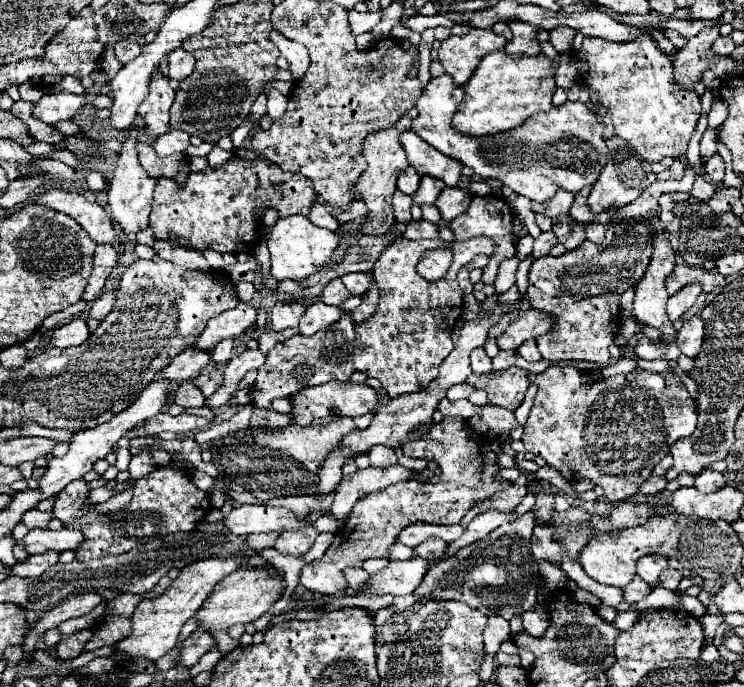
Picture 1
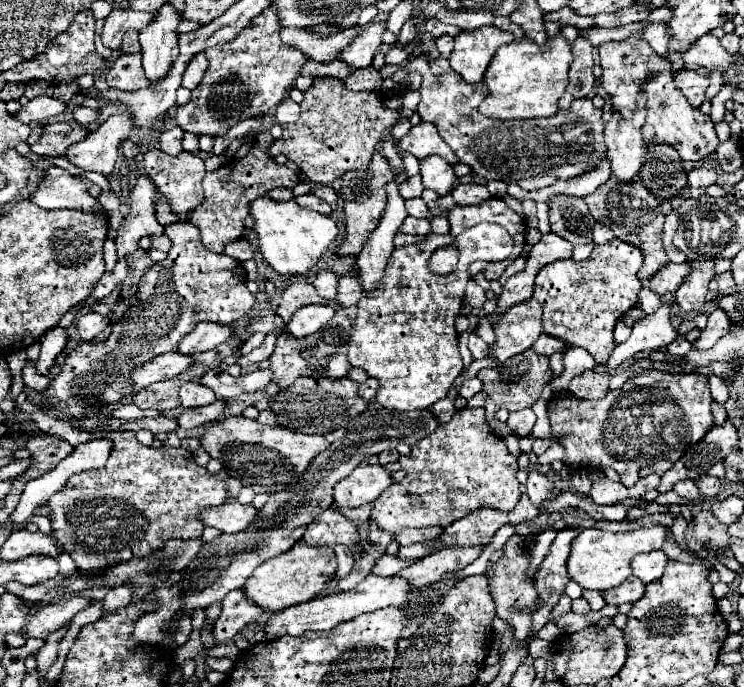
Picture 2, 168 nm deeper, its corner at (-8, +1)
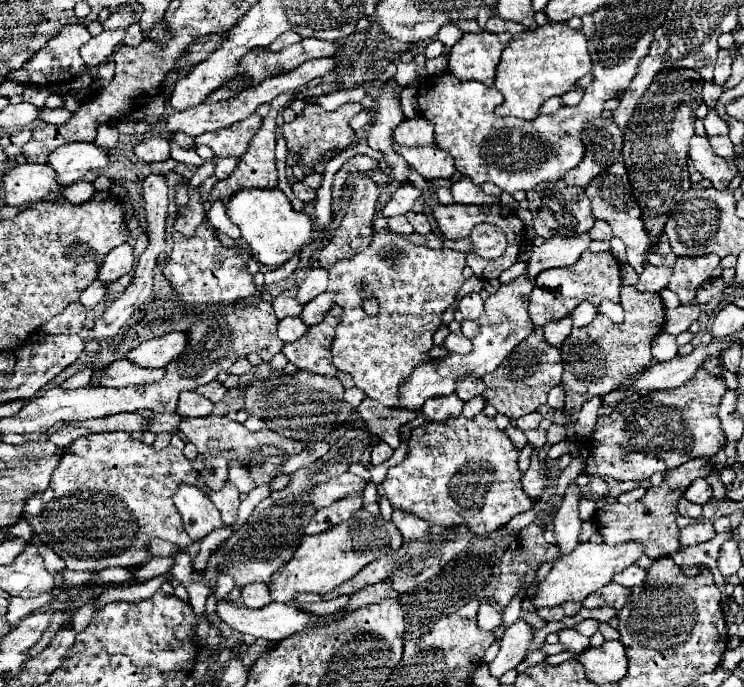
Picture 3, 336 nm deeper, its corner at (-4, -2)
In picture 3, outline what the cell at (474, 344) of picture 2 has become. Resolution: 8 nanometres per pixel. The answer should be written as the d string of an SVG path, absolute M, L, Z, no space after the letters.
M450 334L446 340L444 340L444 346L450 350L450 352L458 352L458 354L468 354L470 348L472 348L472 342L462 336L462 334Z

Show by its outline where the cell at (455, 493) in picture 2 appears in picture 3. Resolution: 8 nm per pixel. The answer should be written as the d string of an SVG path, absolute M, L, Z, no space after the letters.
M478 414L474 418L458 416L458 418L448 418L444 422L420 424L412 428L408 446L410 450L406 458L398 466L392 466L382 482L384 494L394 510L410 512L416 518L440 526L468 524L470 532L482 536L502 528L514 514L526 512L534 504L534 500L530 500L520 486L522 478L518 472L520 452L512 446L510 438L496 428L494 420L490 420L486 414Z

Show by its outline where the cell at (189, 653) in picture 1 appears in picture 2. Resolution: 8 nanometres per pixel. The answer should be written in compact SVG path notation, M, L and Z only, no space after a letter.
M236 589L228 593L222 601L222 615L218 617L212 635L218 643L224 643L232 639L242 627L246 627L252 621L258 621L264 615L264 609L260 609L252 599L246 597L242 589Z

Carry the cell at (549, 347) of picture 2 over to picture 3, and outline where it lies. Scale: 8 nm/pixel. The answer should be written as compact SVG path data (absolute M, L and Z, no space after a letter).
M570 316L564 318L564 320L560 320L560 322L546 324L546 326L544 326L544 340L546 340L548 344L552 344L552 346L560 346L560 344L566 340L566 336L570 334L570 330L572 330L572 320L570 320Z

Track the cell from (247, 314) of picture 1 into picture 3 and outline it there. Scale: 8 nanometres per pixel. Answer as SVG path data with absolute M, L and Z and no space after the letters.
M168 332L164 336L142 342L134 350L130 350L126 358L144 368L162 368L168 362L176 360L186 346L188 346L186 332Z

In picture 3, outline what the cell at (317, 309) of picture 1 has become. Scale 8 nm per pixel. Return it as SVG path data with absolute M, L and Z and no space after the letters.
M300 316L284 318L284 320L278 322L278 338L282 342L294 342L294 340L302 338L304 332L308 332L308 324L304 324L300 320Z

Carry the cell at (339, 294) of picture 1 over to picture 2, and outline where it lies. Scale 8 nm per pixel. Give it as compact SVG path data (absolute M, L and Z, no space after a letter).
M318 271L314 277L314 289L322 299L334 299L336 297L336 285L338 285L338 277L332 271Z

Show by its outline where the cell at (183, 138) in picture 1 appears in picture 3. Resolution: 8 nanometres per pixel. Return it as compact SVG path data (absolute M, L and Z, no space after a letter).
M152 136L148 140L140 140L134 146L134 154L136 158L144 160L144 162L160 162L160 160L168 160L170 158L170 144L166 138L160 136Z

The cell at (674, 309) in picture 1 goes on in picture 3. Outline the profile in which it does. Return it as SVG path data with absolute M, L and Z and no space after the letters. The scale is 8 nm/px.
M716 254L688 258L680 256L674 264L674 274L670 278L668 288L678 294L682 304L692 304L696 298L696 290L712 276L718 268L720 258Z

